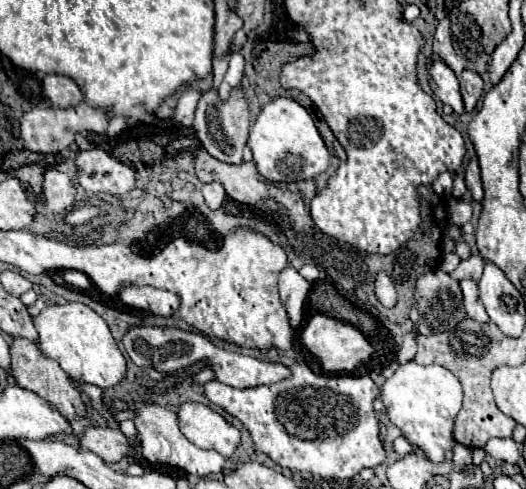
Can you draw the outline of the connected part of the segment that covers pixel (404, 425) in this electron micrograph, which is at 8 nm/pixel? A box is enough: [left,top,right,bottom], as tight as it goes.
[381,360,463,464]

